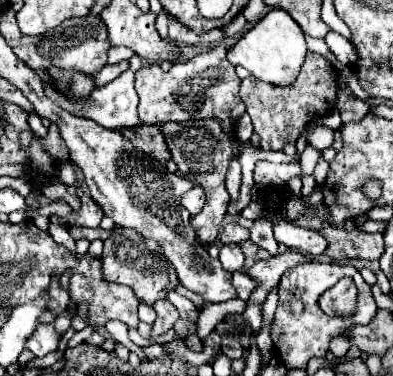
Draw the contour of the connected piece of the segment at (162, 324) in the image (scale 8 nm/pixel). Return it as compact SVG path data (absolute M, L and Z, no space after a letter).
M167 299L159 300L154 304L154 310L157 314L155 323L153 323L153 331L151 335L161 335L165 331L169 331L173 327L173 323L179 319L179 313L175 309L173 303L169 303Z

